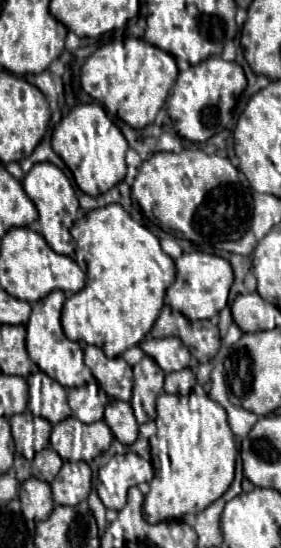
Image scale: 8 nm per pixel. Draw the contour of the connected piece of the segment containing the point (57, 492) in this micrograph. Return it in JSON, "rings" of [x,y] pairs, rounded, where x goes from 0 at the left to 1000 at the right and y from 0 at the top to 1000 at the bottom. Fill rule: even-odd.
{"rings":[[[231,843],[181,891],[203,920],[281,920],[324,898],[324,854],[302,843]]]}

